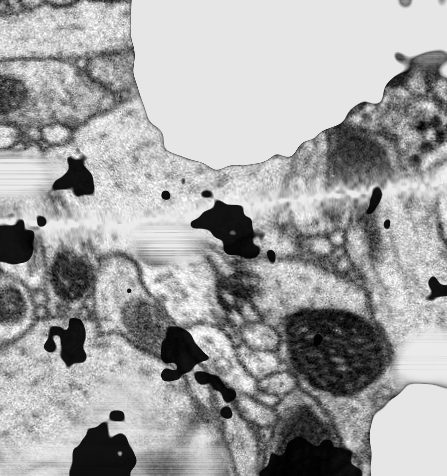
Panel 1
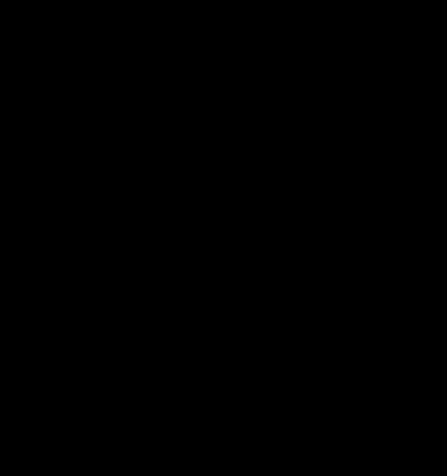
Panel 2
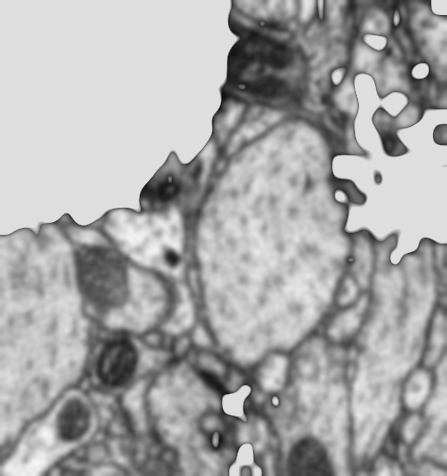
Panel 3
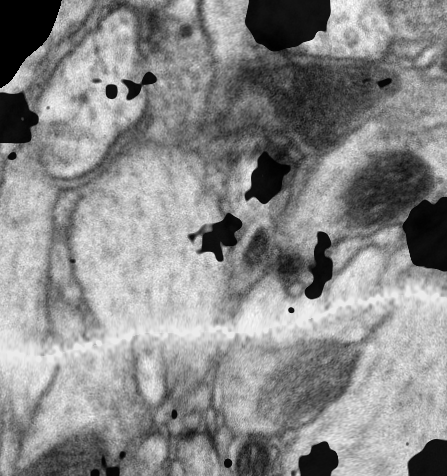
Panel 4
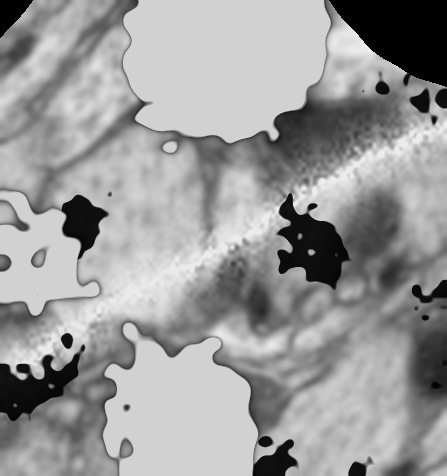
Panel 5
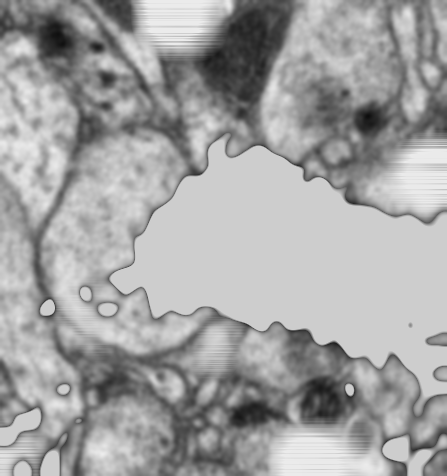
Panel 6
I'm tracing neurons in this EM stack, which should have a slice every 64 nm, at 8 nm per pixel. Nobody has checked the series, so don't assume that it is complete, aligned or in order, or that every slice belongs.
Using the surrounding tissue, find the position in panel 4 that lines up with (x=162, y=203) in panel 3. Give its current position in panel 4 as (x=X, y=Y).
(x=279, y=280)

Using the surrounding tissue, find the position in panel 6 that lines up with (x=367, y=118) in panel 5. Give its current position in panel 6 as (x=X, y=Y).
(x=260, y=18)

